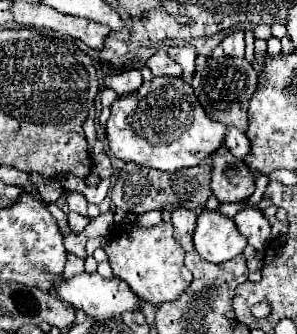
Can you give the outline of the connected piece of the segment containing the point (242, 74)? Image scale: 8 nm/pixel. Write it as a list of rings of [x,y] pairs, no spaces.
[[[197,56],[196,71],[192,79],[192,89],[196,93],[196,99],[200,101],[202,109],[212,117],[214,121],[220,121],[228,127],[238,127],[242,131],[248,129],[248,99],[252,97],[256,89],[256,69],[252,63],[240,57],[204,57]]]

